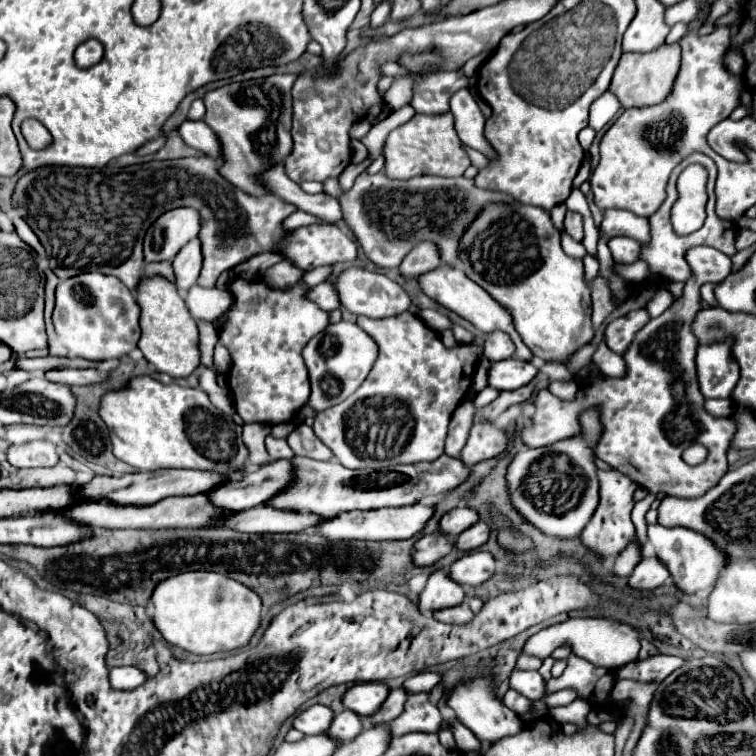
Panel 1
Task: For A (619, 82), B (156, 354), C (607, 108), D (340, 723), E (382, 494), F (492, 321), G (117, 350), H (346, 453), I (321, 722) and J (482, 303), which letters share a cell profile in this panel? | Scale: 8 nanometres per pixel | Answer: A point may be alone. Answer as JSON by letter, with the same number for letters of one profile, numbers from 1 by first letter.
{"A":1,"B":2,"C":3,"D":4,"E":5,"F":6,"G":7,"H":8,"I":9,"J":6}

